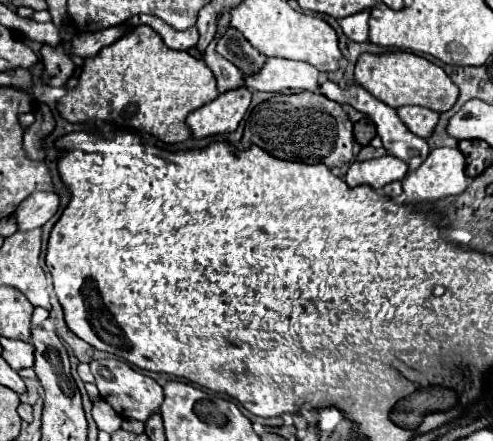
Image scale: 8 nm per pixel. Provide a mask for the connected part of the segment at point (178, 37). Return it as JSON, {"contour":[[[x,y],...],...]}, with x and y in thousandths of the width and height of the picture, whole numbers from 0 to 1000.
{"contour":[[[270,36],[266,45],[254,50],[254,59],[282,59],[282,54],[298,54],[306,59],[327,86],[331,95],[343,104],[343,109],[355,109],[355,113],[383,113],[400,100],[404,91],[404,73],[400,63],[383,63],[383,68],[351,68],[343,54],[335,54],[327,41],[314,41],[314,36]]]}

